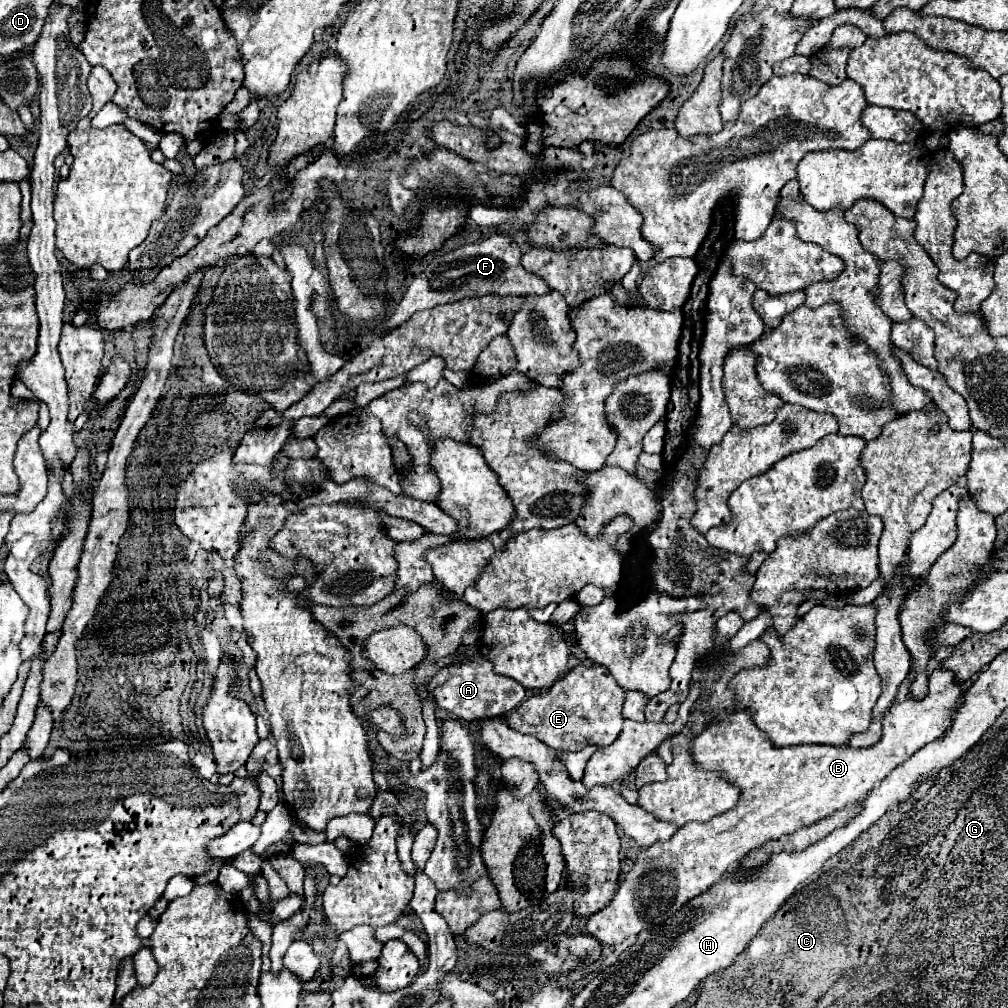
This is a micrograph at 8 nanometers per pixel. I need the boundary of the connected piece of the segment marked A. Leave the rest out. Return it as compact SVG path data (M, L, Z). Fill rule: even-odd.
M474 654L466 660L460 660L460 666L450 668L448 680L434 688L436 704L442 710L454 714L456 718L464 718L468 722L506 714L512 708L516 708L524 700L524 696L526 696L526 690L522 684L518 684L516 680L510 680L508 676L496 674L492 668L492 662L480 654Z

